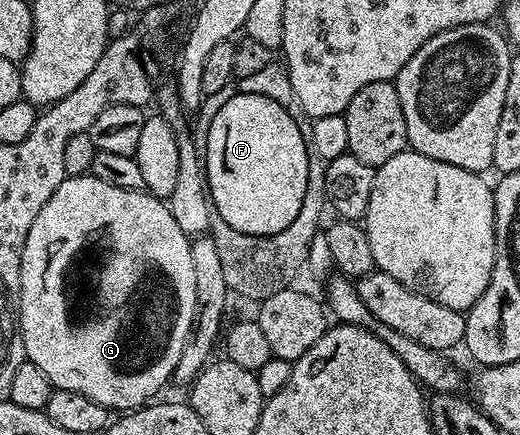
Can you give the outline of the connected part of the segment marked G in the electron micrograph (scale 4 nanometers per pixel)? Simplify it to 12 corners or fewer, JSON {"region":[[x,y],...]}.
{"region":[[70,175],[21,254],[25,358],[113,413],[195,317],[168,202]]}

